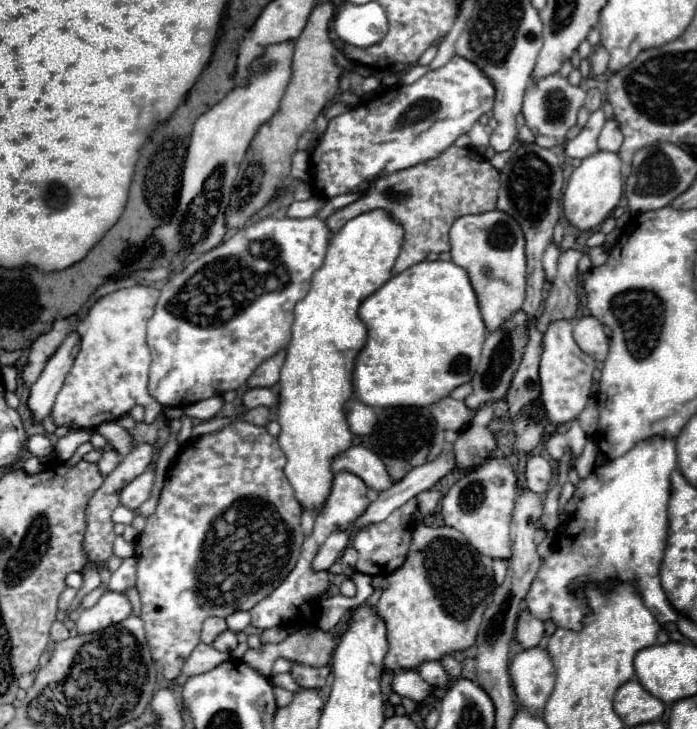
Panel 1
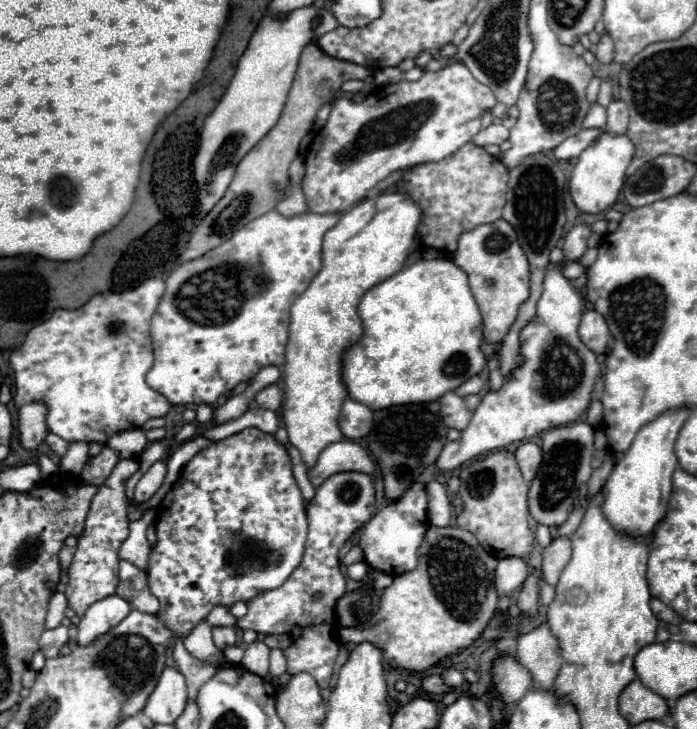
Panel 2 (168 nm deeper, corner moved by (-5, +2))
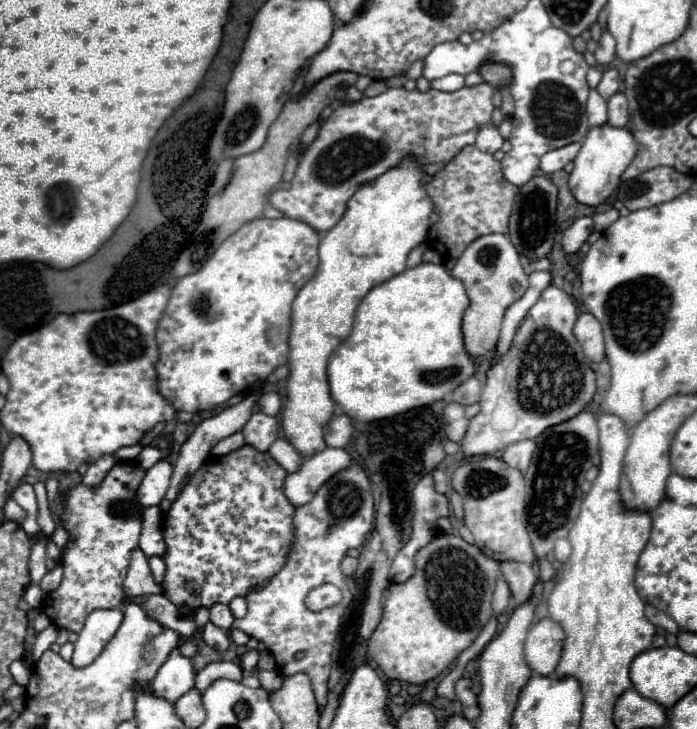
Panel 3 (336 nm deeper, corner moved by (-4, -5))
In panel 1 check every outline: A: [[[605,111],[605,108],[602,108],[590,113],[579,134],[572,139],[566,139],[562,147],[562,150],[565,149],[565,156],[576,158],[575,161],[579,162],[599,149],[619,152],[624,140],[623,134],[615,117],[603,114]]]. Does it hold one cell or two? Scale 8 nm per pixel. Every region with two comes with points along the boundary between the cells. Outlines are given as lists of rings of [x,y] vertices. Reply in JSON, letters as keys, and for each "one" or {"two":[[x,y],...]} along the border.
{"A":{"two":[[607,115],[598,133],[597,146],[599,148]]}}

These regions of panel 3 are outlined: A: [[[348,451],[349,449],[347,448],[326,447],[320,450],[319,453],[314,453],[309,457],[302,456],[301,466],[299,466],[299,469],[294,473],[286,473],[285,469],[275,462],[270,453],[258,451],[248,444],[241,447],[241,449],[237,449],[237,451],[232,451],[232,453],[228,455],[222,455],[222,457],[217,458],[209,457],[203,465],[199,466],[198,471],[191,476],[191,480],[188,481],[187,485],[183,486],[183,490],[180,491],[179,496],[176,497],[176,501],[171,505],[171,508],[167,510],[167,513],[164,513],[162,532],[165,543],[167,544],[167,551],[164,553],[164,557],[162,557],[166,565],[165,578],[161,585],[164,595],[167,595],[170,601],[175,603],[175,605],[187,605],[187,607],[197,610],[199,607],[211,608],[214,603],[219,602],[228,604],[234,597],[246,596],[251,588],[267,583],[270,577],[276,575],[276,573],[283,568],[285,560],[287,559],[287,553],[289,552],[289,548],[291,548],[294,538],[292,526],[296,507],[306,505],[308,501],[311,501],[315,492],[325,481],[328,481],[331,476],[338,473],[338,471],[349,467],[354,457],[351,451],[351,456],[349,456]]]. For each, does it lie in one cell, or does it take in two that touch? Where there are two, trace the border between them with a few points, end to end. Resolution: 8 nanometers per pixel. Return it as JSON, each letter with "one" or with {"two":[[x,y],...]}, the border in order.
{"A":{"two":[[287,473],[282,482],[282,492],[295,507]]}}

